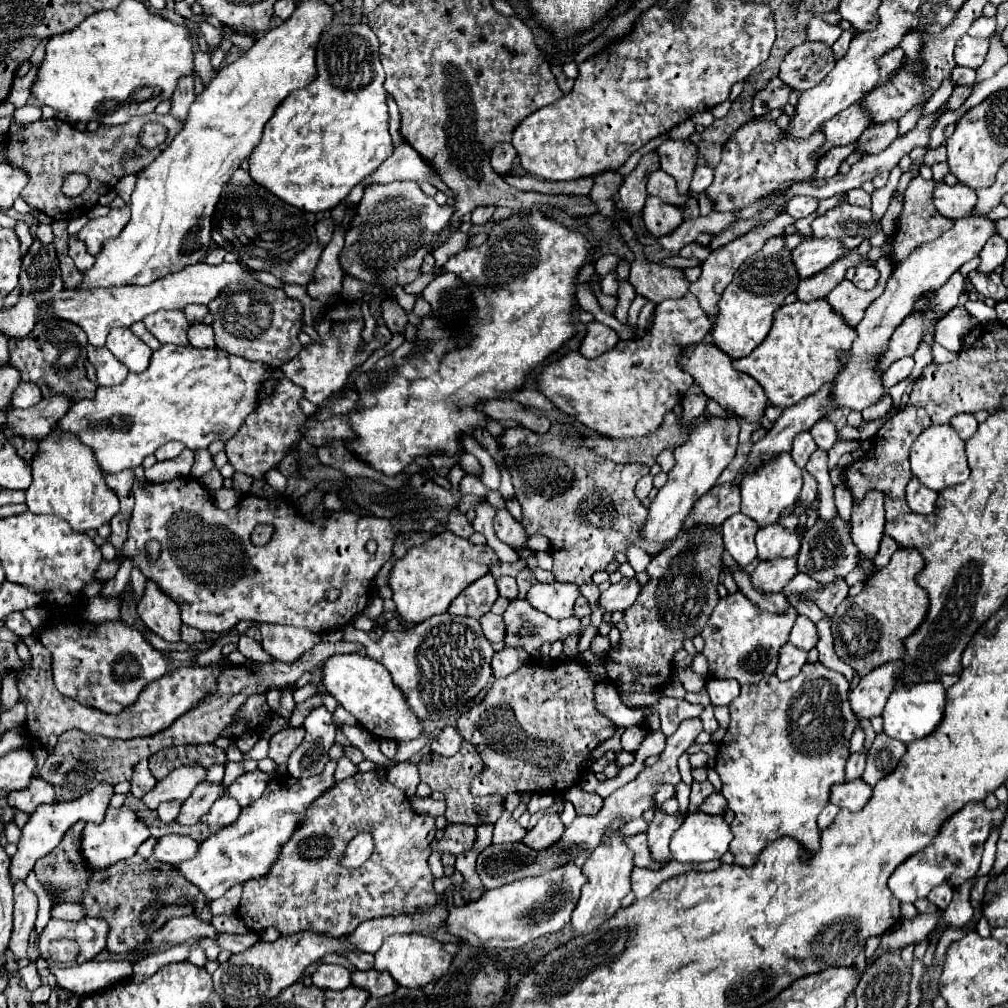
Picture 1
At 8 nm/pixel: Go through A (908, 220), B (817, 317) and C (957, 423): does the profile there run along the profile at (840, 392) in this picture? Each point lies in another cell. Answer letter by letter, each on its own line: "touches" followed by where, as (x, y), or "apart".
A: touches (925, 242)
B: touches (845, 353)
C: apart

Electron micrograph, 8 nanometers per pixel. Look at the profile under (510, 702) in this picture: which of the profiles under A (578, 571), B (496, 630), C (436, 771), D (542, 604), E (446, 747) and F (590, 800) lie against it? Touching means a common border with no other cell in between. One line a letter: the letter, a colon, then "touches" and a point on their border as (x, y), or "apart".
A: apart
B: apart
C: touches (480, 773)
D: apart
E: touches (458, 731)
F: touches (568, 787)

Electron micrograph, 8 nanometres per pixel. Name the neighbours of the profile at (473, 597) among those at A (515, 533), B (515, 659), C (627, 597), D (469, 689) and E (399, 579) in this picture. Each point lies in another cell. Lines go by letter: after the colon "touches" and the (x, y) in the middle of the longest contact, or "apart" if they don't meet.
A: apart
B: apart
C: apart
D: touches (463, 615)
E: touches (464, 589)

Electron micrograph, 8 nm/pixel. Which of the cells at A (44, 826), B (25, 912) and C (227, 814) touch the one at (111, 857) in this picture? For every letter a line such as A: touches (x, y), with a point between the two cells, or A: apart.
A: touches (99, 822)
B: apart
C: apart

